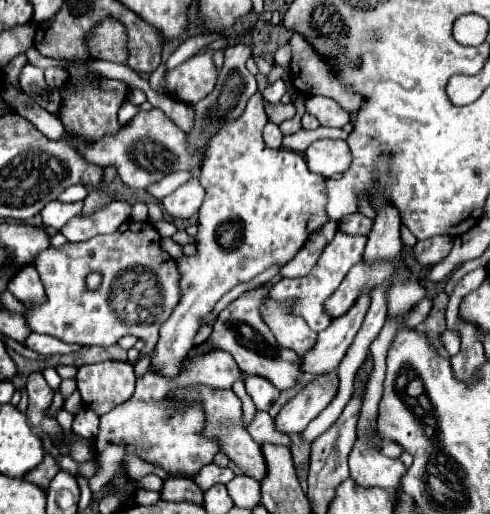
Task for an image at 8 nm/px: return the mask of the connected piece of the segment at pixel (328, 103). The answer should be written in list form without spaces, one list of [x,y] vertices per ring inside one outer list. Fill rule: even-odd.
[[[313,95],[307,99],[305,107],[307,107],[307,113],[315,115],[321,126],[324,127],[343,127],[351,121],[351,115],[339,103],[335,103],[329,97]]]

